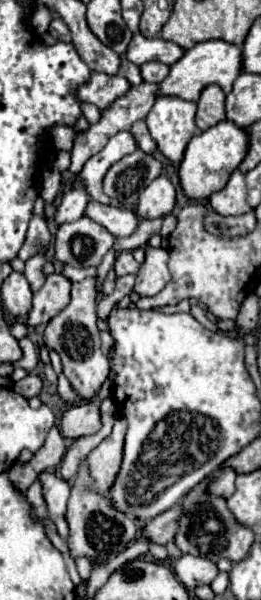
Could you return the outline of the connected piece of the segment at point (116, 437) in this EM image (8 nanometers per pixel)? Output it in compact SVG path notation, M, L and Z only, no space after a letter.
M116 418L112 434L106 440L102 440L100 446L92 450L90 456L86 458L90 474L100 492L108 492L112 488L112 482L116 480L124 452L124 434L126 434L126 420Z

